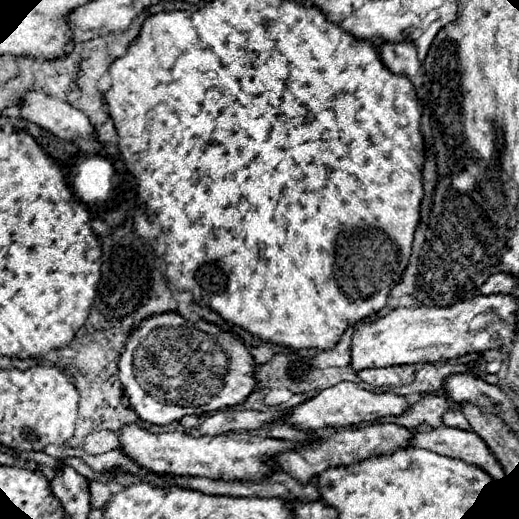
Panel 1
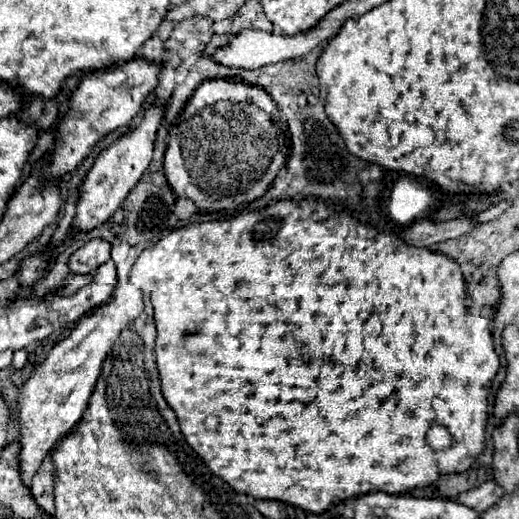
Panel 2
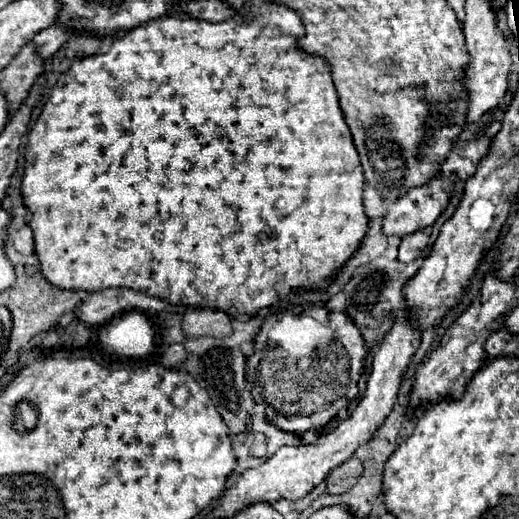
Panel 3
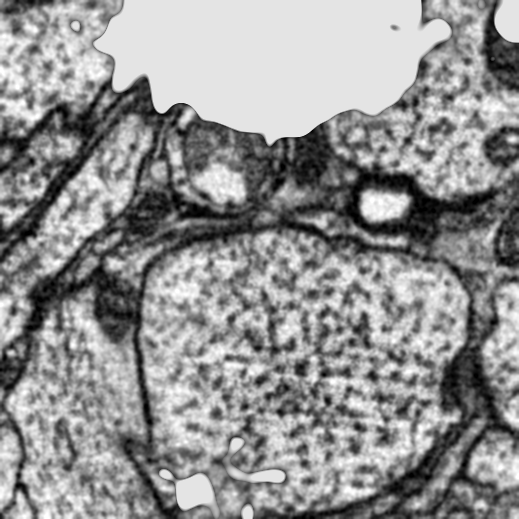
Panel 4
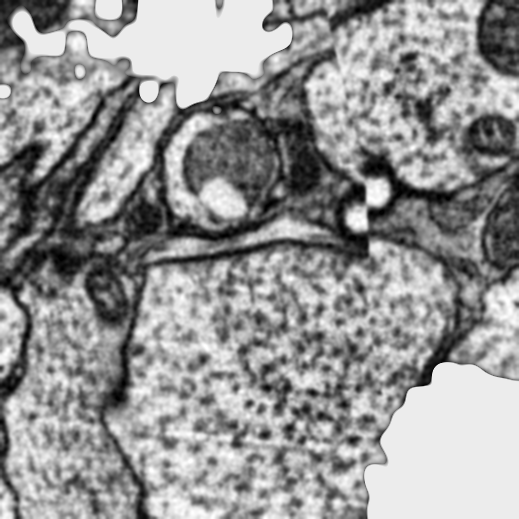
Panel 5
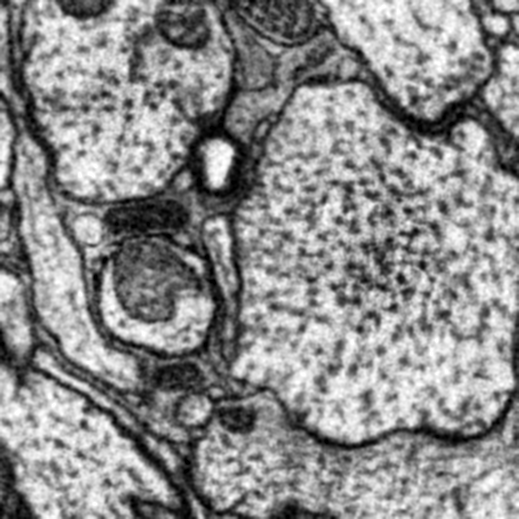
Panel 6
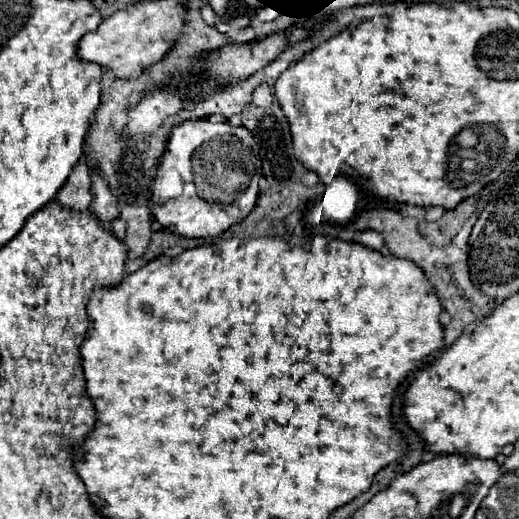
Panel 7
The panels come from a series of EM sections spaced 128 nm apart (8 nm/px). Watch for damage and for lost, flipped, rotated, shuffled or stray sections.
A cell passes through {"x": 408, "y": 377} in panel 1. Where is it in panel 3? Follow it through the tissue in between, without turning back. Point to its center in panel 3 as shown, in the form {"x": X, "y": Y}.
{"x": 411, "y": 246}

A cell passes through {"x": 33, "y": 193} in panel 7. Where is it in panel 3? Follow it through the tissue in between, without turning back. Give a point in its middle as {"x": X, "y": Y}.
{"x": 461, "y": 484}

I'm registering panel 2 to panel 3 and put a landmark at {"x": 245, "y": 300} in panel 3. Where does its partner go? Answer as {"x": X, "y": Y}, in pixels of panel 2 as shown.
{"x": 272, "y": 226}

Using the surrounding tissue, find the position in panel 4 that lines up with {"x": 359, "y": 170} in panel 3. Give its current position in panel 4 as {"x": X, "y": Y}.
{"x": 147, "y": 332}

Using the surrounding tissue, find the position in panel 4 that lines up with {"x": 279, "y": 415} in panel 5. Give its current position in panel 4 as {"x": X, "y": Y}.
{"x": 276, "y": 403}

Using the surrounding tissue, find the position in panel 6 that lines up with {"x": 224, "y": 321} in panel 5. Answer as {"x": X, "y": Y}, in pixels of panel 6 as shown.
{"x": 303, "y": 304}

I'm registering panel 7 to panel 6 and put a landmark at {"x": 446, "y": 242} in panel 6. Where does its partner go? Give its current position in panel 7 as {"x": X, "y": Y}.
{"x": 299, "y": 434}

